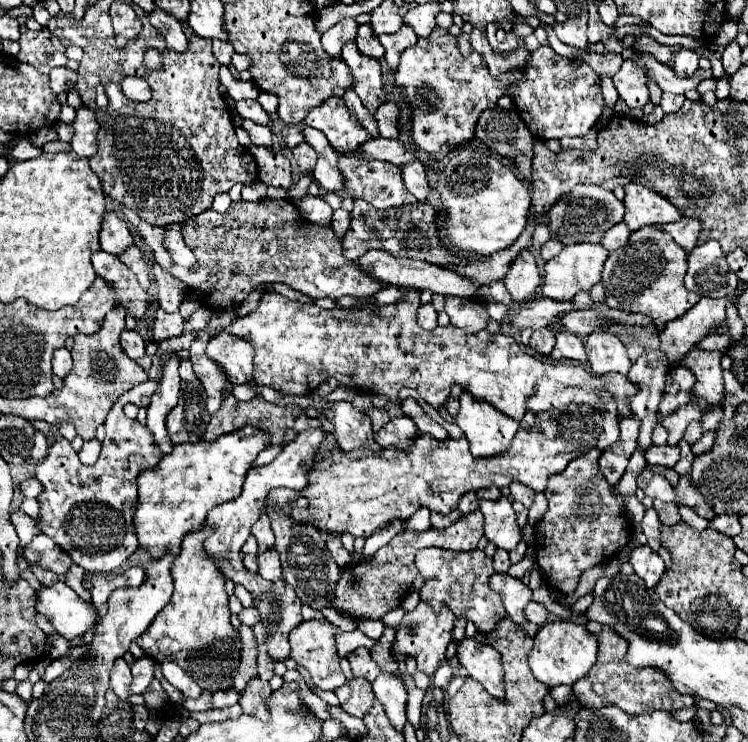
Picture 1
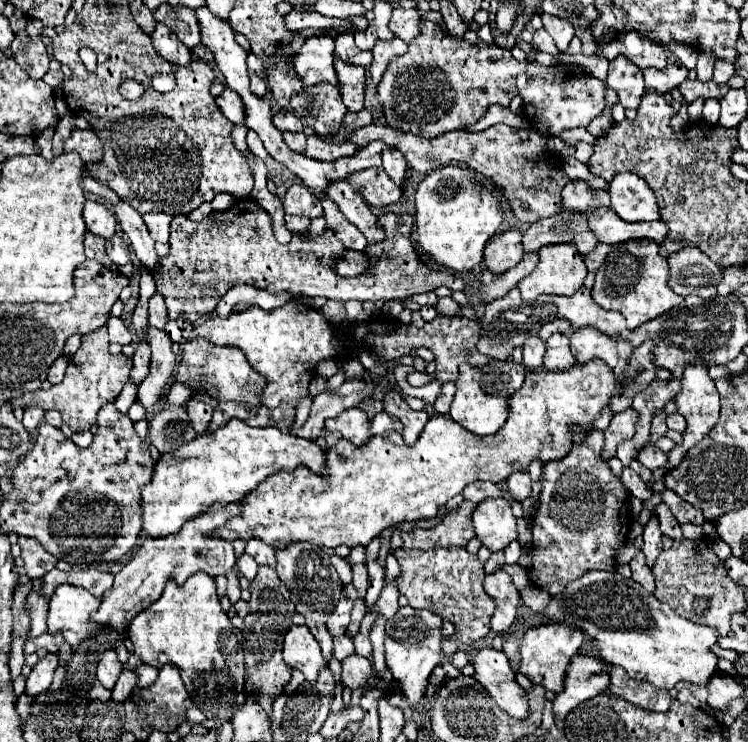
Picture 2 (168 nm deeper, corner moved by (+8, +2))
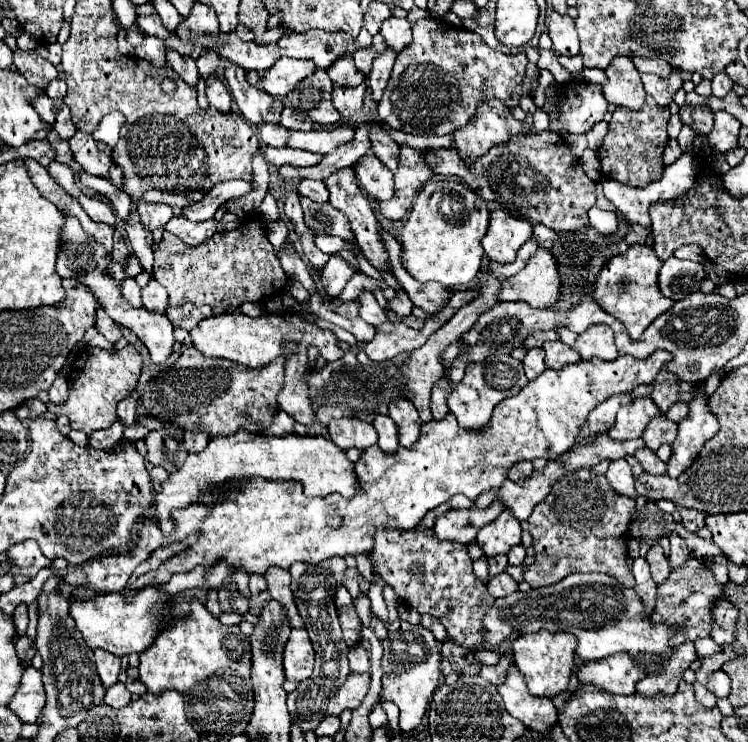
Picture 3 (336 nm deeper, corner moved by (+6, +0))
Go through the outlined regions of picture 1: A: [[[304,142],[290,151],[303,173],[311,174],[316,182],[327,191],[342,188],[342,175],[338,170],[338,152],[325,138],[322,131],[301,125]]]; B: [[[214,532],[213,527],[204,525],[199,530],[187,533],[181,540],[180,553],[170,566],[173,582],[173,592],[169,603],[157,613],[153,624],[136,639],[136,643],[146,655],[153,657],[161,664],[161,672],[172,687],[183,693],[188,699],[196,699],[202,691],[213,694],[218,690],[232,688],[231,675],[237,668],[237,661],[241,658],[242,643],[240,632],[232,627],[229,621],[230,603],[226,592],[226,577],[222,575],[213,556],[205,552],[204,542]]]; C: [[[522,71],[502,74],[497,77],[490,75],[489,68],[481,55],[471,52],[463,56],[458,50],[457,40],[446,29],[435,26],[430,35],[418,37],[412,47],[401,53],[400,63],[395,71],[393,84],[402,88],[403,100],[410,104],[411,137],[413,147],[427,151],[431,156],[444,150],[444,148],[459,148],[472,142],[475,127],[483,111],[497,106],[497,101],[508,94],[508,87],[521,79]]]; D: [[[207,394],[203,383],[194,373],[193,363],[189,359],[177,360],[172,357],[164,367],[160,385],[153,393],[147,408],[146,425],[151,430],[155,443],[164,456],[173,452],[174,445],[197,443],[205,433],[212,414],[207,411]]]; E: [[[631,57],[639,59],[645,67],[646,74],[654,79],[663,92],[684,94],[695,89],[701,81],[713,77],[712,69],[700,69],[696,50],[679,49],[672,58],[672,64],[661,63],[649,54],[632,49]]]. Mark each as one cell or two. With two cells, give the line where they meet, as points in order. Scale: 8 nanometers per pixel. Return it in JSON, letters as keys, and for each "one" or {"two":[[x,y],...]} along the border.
{"A":{"two":[[304,142],[316,152],[317,160],[312,172]]},"B":{"two":[[159,663],[166,660],[176,662],[202,690]]},"C":"one","D":{"two":[[180,360],[177,370],[179,397],[168,412],[165,424],[168,436],[174,444]]},"E":{"two":[[672,64],[672,68],[677,75],[691,74],[698,68]]}}

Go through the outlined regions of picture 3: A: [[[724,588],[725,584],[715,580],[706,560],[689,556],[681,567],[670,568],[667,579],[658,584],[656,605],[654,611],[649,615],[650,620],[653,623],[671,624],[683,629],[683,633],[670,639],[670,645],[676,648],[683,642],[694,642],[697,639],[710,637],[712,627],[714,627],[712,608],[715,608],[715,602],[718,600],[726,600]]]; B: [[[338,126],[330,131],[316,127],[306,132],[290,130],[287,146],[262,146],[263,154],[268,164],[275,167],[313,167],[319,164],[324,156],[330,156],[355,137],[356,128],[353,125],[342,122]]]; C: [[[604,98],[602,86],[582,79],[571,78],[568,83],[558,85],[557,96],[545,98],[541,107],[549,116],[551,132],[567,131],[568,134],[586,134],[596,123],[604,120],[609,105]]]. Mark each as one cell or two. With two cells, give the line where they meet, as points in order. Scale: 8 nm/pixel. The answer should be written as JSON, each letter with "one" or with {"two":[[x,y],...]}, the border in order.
{"A":"one","B":{"two":[[287,146],[303,148],[324,155]]},"C":"one"}

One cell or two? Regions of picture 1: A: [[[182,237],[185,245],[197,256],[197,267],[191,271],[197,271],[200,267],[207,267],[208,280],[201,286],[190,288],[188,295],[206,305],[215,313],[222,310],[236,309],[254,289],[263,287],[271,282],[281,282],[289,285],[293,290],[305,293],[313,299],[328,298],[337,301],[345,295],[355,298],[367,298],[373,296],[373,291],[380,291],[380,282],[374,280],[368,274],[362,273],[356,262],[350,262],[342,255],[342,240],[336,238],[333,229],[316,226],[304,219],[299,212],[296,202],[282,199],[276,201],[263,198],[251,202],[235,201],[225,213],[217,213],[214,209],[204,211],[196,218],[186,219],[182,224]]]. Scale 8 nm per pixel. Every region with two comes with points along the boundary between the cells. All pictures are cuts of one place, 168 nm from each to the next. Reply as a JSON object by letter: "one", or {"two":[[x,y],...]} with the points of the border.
{"A":"one"}

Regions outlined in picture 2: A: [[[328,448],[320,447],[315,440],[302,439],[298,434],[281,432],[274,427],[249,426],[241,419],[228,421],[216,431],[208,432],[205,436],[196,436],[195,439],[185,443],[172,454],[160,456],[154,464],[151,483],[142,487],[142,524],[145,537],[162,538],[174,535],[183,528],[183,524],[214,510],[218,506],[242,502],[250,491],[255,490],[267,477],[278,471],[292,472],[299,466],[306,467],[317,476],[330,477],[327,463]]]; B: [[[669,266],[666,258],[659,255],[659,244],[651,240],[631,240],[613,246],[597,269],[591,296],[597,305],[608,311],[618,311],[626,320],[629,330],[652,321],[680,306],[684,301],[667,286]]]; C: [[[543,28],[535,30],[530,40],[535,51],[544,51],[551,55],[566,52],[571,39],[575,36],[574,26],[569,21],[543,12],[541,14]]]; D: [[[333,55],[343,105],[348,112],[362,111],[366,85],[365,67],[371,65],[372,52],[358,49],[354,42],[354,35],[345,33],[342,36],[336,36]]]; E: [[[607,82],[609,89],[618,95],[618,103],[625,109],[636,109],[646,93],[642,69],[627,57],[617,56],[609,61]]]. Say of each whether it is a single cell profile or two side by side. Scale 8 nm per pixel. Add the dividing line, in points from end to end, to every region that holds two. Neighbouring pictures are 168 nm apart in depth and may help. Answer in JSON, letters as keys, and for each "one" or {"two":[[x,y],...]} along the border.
{"A":"one","B":"one","C":{"two":[[543,28],[552,38],[554,44],[562,51]]},"D":{"two":[[335,59],[360,65],[364,68]]},"E":"one"}

